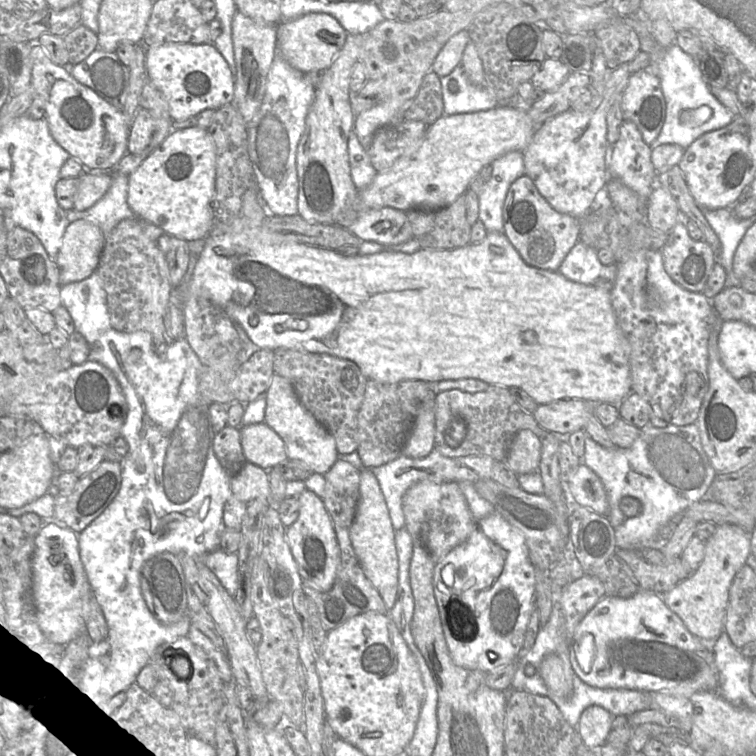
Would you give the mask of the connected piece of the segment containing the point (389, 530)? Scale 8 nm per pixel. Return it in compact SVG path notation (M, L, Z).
M360 469L359 499L350 527L350 540L366 578L379 592L388 611L395 603L398 583L394 533L385 498L376 476L369 469Z

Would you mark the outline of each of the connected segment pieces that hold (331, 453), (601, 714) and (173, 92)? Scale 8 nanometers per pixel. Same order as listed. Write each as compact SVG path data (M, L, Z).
M274 373L265 397L264 422L284 441L288 459L304 463L311 473L324 475L338 457L333 435L302 405L287 378Z
M598 705L584 709L577 726L582 743L590 748L605 744L613 718L609 711Z
M169 42L147 46L145 64L148 79L169 104L172 120L184 120L205 109L217 110L234 98L234 79L229 65L213 43Z

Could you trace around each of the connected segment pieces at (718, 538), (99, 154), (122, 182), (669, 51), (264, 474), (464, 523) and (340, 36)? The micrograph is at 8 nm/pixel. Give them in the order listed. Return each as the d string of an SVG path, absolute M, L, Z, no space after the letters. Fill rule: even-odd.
M736 525L716 526L714 534L705 541L704 558L697 569L662 596L686 628L704 642L715 642L724 631L731 583L751 556L750 533Z
M39 43L32 46L31 59L31 85L35 95L44 101L45 118L54 140L86 170L114 169L128 149L131 125L123 112L80 84L70 74L69 67L54 64Z
M114 174L108 191L97 203L85 211L67 211L67 220L69 224L79 219L90 221L97 225L106 237L120 221L138 219L127 203L127 195L128 176Z
M653 38L641 39L641 50L651 55L651 64L653 64L654 73L660 80L666 103L664 124L658 137L651 144L651 149L663 144L676 144L686 149L703 134L723 128L733 121L734 113L710 93L693 57L685 53L676 43L666 49L661 49ZM702 106L709 107L711 114L705 122L698 122L694 119L693 110Z
M245 462L238 473L230 476L230 487L232 495L246 504L257 498L271 501L268 471L250 462Z
M425 480L414 484L403 495L402 510L404 527L413 539L413 546L424 546L436 562L465 542L476 522L463 492L454 481L435 483Z
M308 13L291 20L282 20L277 27L277 52L294 69L303 73L323 72L342 49L348 33L326 13Z

